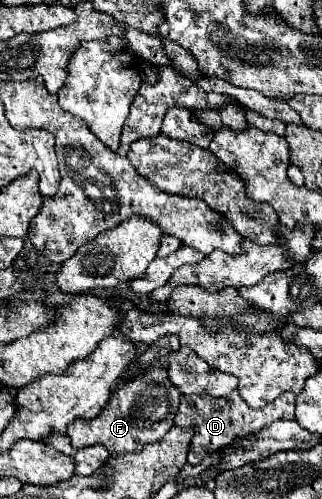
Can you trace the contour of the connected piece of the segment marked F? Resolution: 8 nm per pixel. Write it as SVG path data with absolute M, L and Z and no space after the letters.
M153 369L131 379L127 385L121 385L103 407L101 417L97 415L91 421L75 421L67 427L67 435L75 449L103 445L113 453L137 453L147 443L159 441L173 427L179 399L181 393L171 385L171 381L167 381L167 373L163 373L163 369Z

